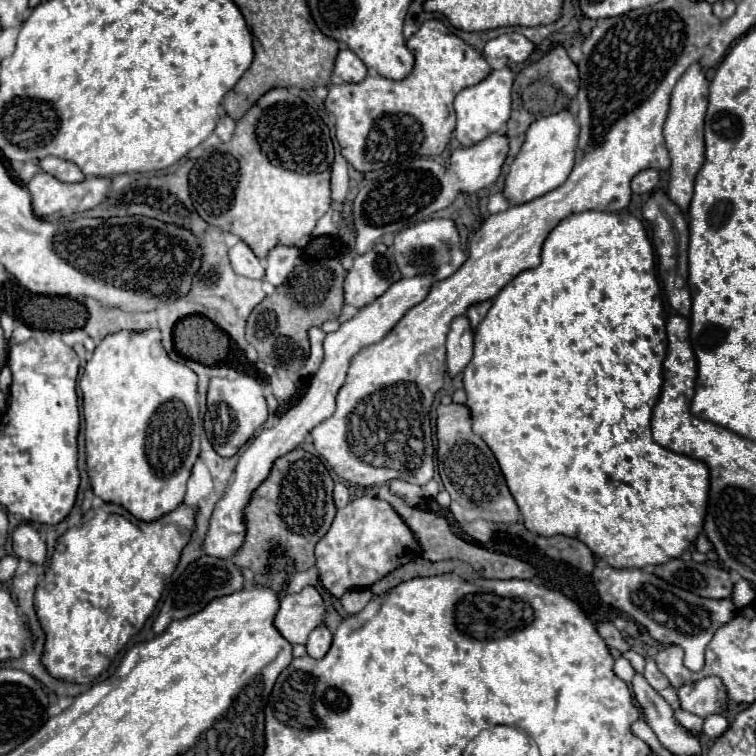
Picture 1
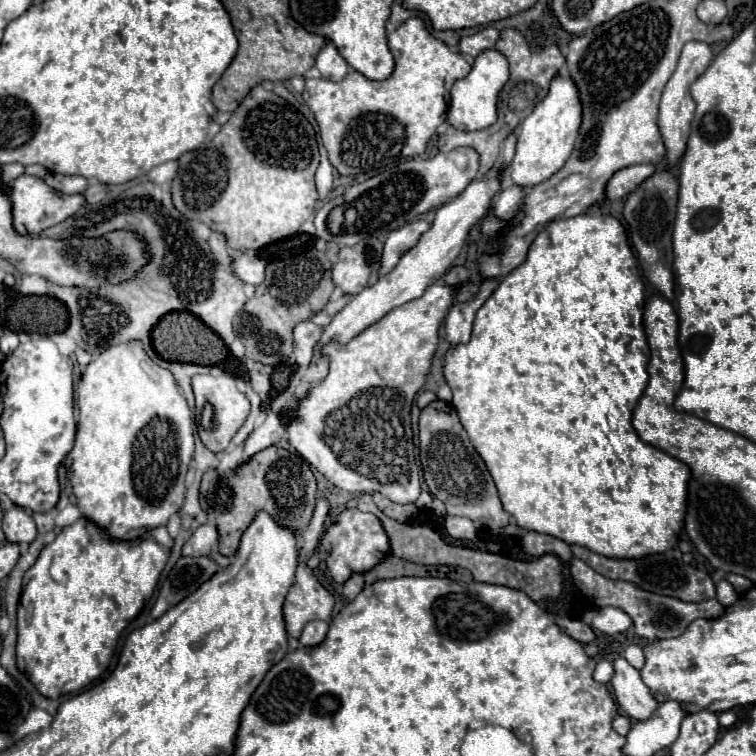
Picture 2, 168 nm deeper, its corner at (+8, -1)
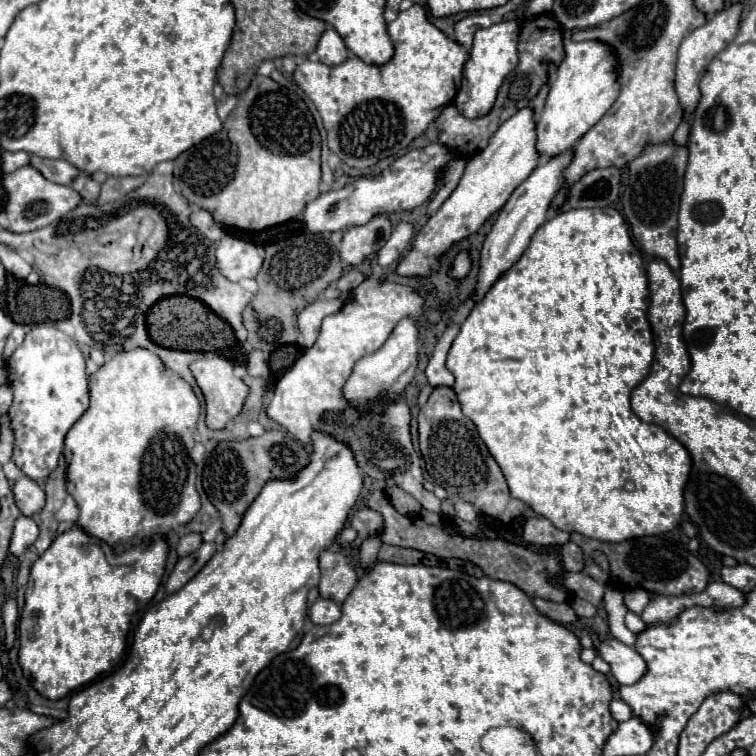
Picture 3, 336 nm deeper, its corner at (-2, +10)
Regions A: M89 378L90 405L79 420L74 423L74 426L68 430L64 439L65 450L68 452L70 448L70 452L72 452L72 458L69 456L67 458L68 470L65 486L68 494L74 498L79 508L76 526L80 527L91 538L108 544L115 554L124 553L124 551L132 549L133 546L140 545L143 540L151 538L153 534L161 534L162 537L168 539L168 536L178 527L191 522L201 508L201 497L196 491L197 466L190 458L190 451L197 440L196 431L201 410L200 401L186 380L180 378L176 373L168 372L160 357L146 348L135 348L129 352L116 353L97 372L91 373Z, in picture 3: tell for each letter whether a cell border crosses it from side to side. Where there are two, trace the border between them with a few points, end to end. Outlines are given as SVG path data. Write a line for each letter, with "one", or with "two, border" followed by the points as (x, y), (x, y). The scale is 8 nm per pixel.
A: one

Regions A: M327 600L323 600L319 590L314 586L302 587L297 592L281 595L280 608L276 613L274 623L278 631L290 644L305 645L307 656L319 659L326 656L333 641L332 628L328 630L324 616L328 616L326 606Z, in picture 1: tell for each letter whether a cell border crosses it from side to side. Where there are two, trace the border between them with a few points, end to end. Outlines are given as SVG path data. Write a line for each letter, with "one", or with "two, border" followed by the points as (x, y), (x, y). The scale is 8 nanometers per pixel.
A: two, border (325, 623), (317, 626), (307, 636), (305, 645)

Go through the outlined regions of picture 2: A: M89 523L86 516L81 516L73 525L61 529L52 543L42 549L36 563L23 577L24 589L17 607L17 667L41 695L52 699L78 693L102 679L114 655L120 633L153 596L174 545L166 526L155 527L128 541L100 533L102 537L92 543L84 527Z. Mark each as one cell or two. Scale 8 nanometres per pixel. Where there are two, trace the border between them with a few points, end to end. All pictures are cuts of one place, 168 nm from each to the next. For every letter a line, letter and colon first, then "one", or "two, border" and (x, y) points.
A: one

